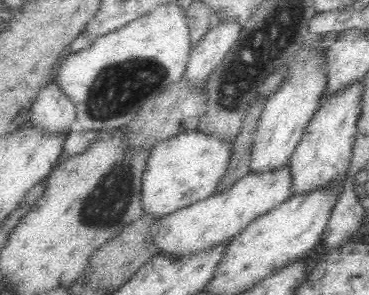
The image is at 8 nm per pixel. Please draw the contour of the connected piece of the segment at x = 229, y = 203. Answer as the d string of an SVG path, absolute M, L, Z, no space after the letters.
M290 161L283 165L272 166L271 169L250 169L244 177L222 192L213 193L211 197L195 201L187 207L167 214L161 221L158 236L154 239L160 251L170 250L170 253L191 253L191 249L203 249L213 241L223 241L232 234L238 236L247 225L259 215L267 213L281 201L294 193L294 166Z

